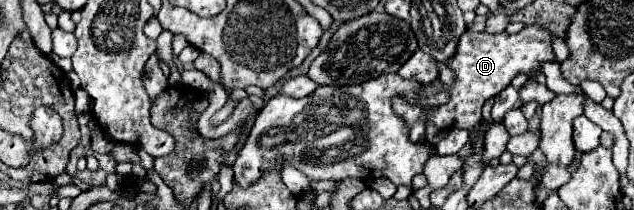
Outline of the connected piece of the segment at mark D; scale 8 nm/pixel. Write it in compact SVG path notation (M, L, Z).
M541 24L525 26L515 36L511 36L507 32L495 34L495 36L491 36L487 32L465 32L459 38L455 54L447 62L447 66L455 72L455 82L451 86L445 86L437 78L435 82L421 86L423 98L429 98L429 96L435 96L435 94L447 90L449 102L445 102L441 106L423 106L423 104L411 104L405 96L395 96L391 100L393 110L397 116L401 116L405 120L409 130L419 122L421 116L425 116L425 124L433 124L439 130L453 130L453 128L473 130L475 126L481 124L481 108L489 98L493 98L501 90L505 90L519 72L529 74L531 70L539 68L539 64L545 60L553 60L553 48L551 48L551 32Z

